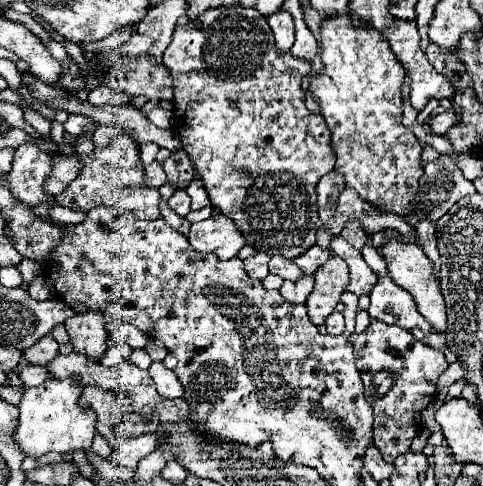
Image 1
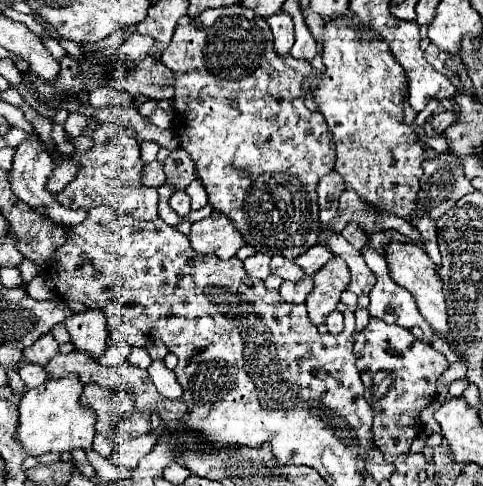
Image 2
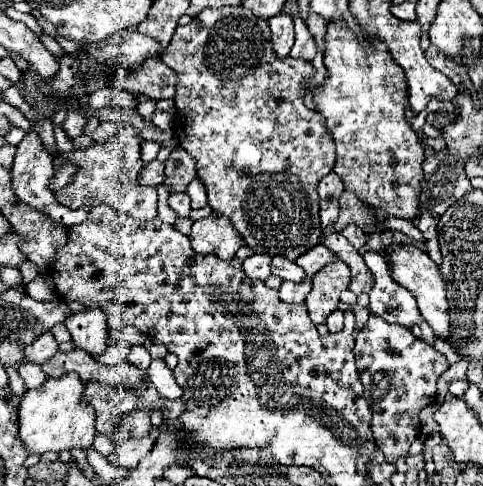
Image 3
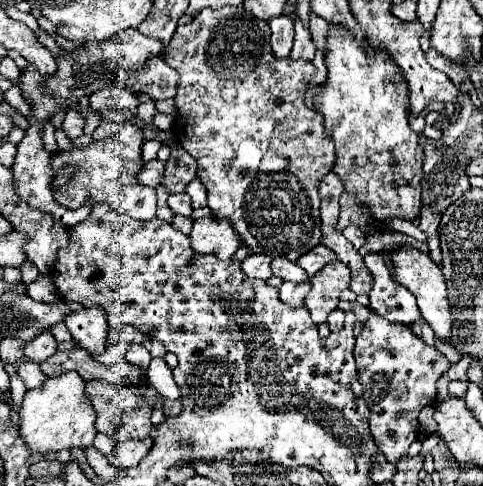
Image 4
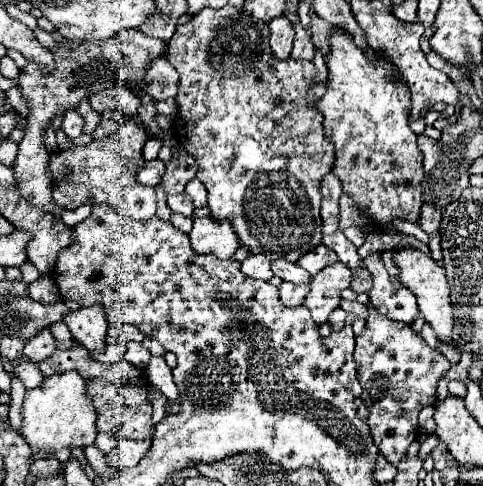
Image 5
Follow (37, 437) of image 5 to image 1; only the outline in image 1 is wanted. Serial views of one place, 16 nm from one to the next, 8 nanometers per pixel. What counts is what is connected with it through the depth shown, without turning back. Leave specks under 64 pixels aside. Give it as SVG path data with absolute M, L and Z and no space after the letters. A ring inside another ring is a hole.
M72 378L68 380L48 380L38 388L28 388L18 404L20 418L14 428L14 440L20 450L30 458L40 458L50 452L72 454L76 450L90 450L96 434L96 414L92 410L82 410L78 406L82 386Z

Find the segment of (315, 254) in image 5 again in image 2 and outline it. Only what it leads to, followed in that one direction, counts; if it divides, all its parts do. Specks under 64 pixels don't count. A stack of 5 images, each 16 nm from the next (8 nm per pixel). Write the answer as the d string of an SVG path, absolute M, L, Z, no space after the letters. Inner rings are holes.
M312 246L306 254L302 254L302 256L298 256L294 262L308 274L308 276L312 276L316 270L320 270L330 258L332 258L334 254L328 250L328 248L324 248L324 246Z

